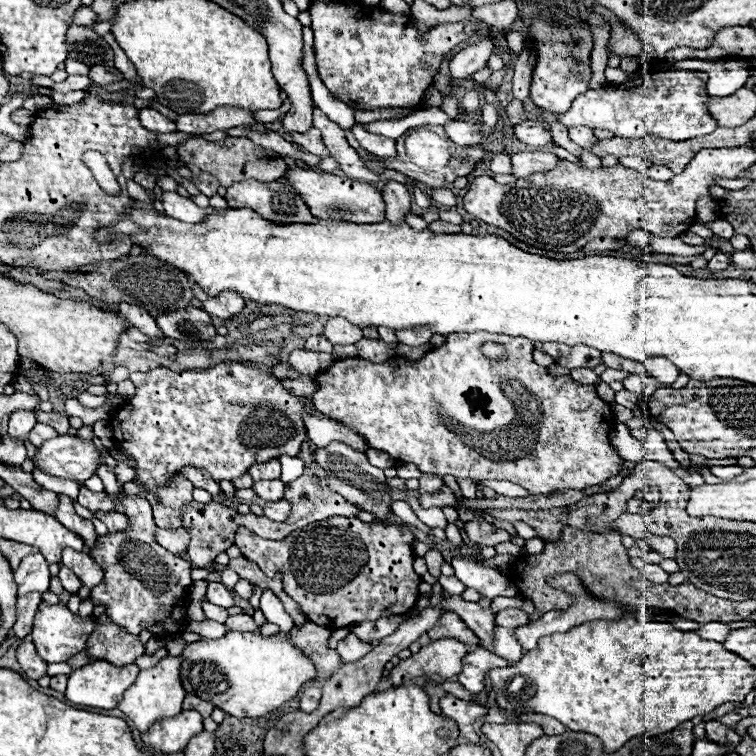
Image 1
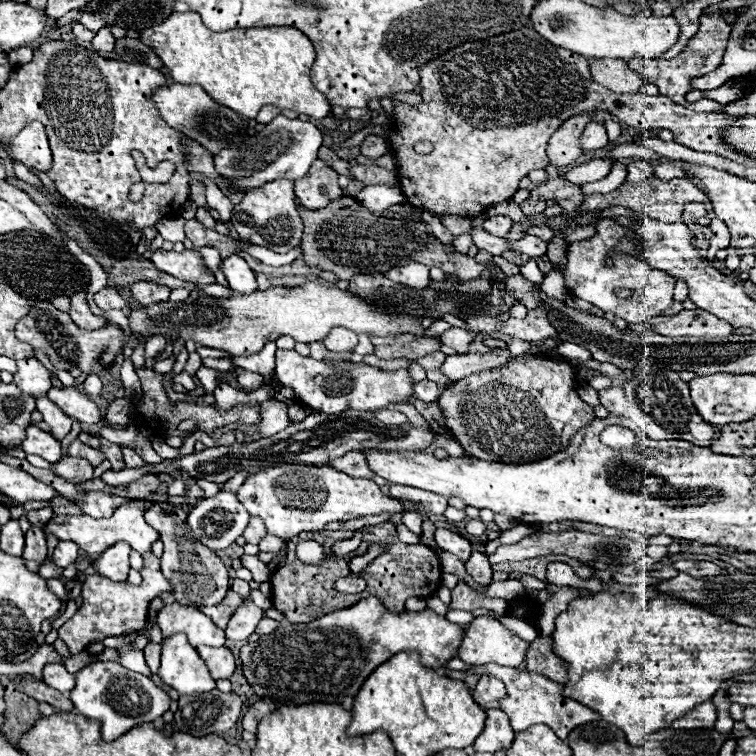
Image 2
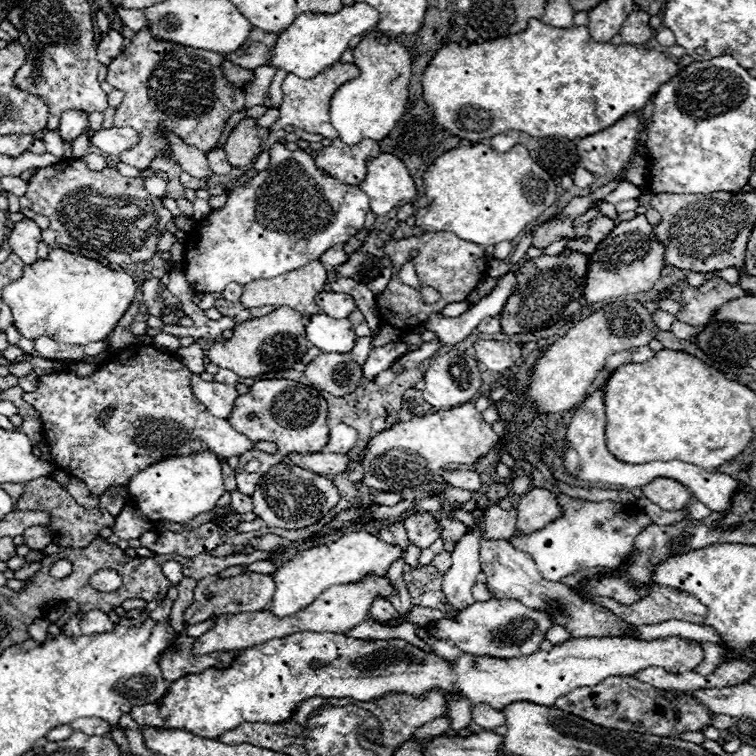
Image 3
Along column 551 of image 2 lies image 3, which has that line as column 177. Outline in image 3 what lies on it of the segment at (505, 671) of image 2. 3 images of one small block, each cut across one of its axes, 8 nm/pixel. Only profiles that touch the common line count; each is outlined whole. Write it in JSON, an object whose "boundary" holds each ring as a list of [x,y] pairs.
{"boundary":[[[292,634],[292,638],[274,638],[272,642],[264,642],[260,646],[252,646],[242,650],[236,656],[236,662],[228,668],[208,668],[200,674],[186,674],[170,684],[168,694],[162,700],[156,700],[148,706],[136,706],[132,710],[132,718],[140,726],[154,728],[182,728],[190,730],[202,738],[216,738],[228,730],[234,730],[242,722],[282,722],[288,720],[300,702],[312,696],[324,698],[344,698],[350,696],[354,700],[372,700],[386,692],[408,692],[408,694],[424,694],[430,688],[442,688],[446,694],[462,692],[468,696],[472,704],[486,702],[492,708],[506,708],[512,702],[534,702],[542,706],[554,706],[556,698],[568,694],[574,688],[596,686],[608,676],[632,676],[634,672],[646,666],[662,666],[670,672],[686,672],[694,670],[704,660],[704,652],[698,642],[688,642],[680,638],[660,638],[660,640],[632,640],[632,638],[570,638],[562,644],[552,646],[550,652],[538,650],[528,658],[480,658],[462,654],[454,668],[438,658],[436,654],[428,654],[406,640],[390,638],[390,640],[356,640],[344,634]]]}

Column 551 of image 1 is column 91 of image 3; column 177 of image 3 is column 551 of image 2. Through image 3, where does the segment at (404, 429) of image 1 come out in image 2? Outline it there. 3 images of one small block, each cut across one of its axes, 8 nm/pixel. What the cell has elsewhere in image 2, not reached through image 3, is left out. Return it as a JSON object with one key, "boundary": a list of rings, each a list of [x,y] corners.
{"boundary":[[[530,354],[514,356],[506,366],[482,370],[454,382],[454,386],[446,388],[438,398],[438,408],[450,436],[464,448],[466,456],[502,464],[530,464],[550,458],[552,454],[566,450],[570,438],[594,420],[594,408],[582,402],[576,394],[574,368],[568,362]]]}

